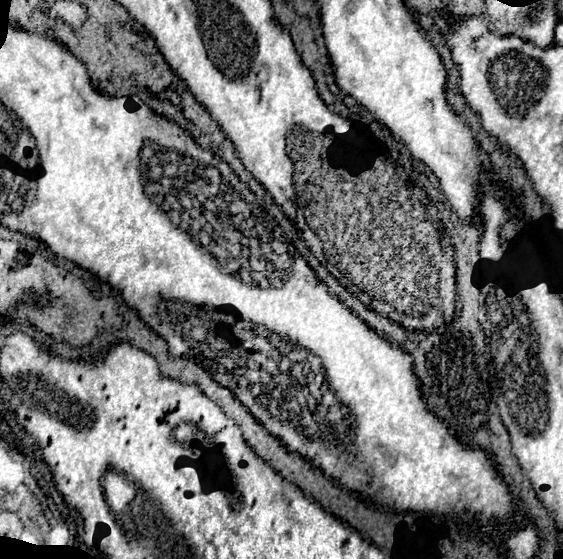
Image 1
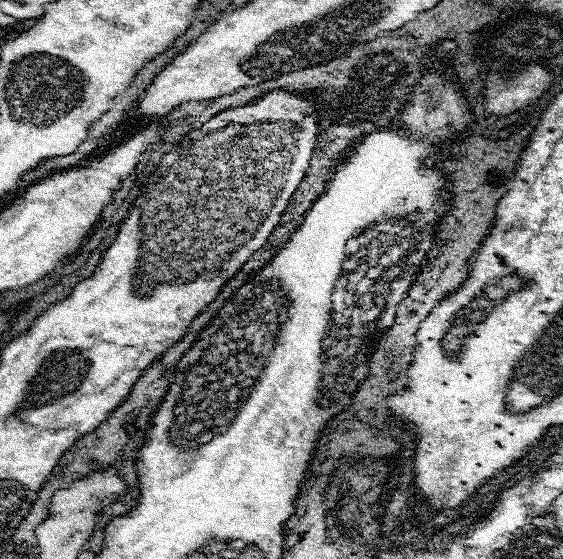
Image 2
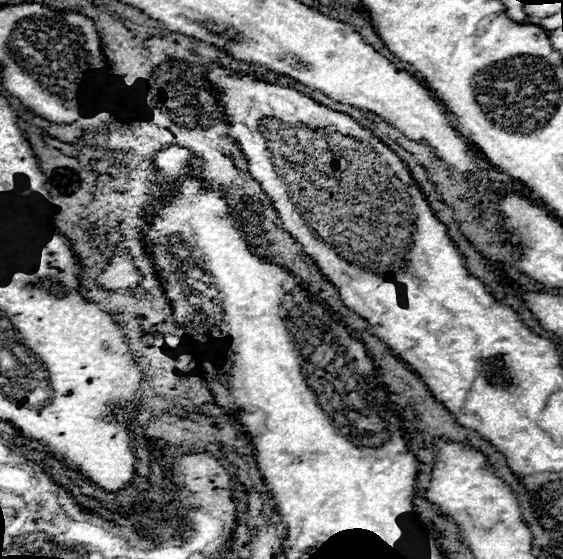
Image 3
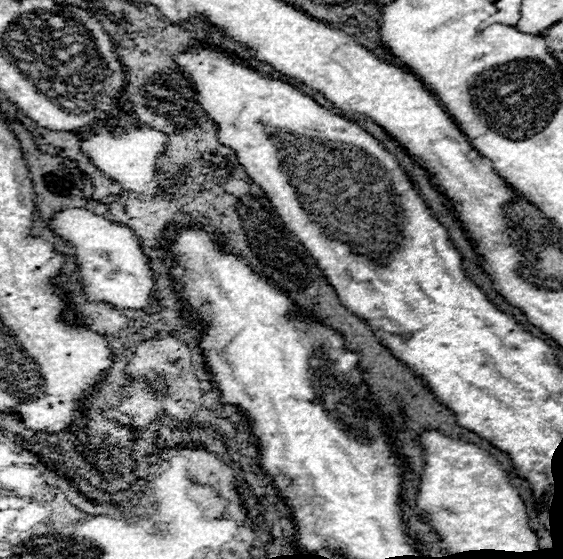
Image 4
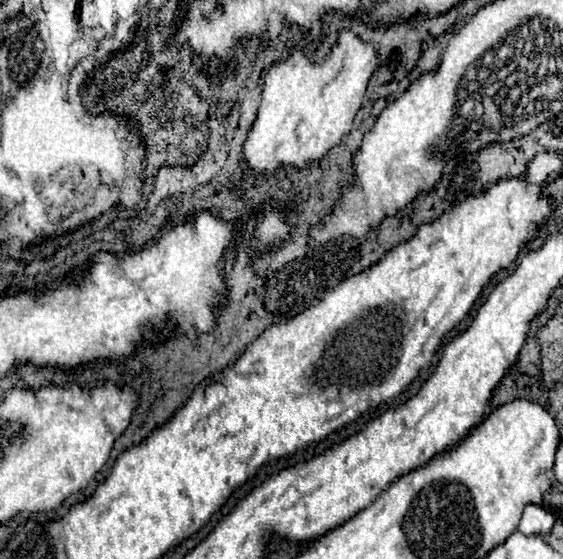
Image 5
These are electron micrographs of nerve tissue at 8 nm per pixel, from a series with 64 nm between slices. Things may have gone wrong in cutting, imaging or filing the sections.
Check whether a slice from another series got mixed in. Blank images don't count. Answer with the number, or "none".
none

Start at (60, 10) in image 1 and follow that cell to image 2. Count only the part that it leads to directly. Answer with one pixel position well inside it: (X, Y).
(73, 513)

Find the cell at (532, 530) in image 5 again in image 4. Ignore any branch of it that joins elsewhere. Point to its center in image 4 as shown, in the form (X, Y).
(509, 7)

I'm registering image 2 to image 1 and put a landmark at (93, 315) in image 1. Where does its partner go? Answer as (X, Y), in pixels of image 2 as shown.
(350, 457)

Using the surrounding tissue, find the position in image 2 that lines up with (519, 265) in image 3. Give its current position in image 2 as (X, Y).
(43, 265)

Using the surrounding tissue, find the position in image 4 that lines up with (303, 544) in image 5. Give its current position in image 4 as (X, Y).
(544, 240)

